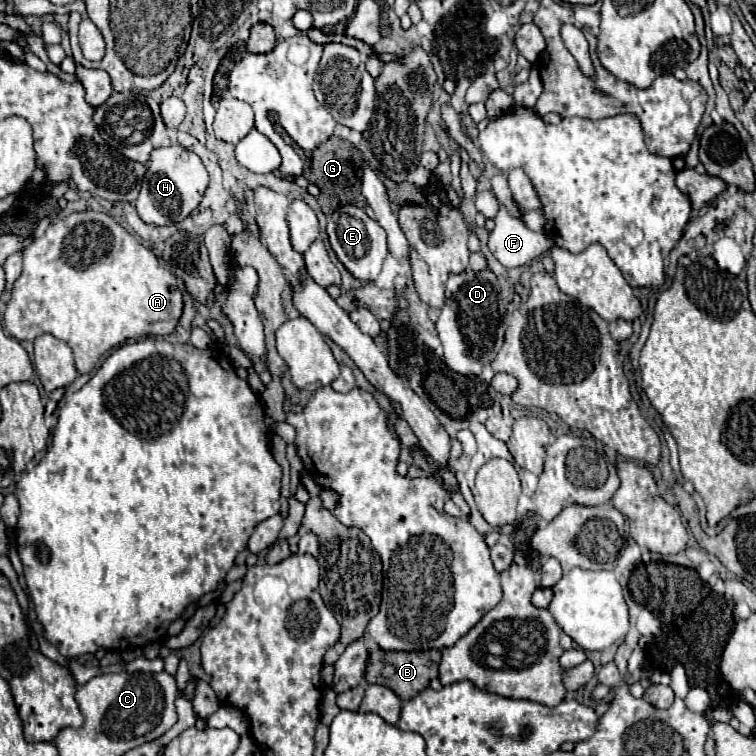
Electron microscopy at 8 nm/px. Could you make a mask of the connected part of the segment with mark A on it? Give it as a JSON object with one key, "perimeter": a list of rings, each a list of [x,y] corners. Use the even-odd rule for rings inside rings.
{"perimeter":[[[74,212],[68,218],[46,228],[44,236],[36,238],[24,248],[24,268],[12,286],[10,300],[4,310],[4,328],[16,340],[34,342],[40,334],[52,334],[64,340],[76,360],[80,374],[90,374],[98,360],[126,340],[140,340],[142,336],[166,336],[174,332],[182,316],[184,298],[178,278],[160,266],[152,250],[144,248],[132,234],[128,234],[112,216],[102,212]]]}

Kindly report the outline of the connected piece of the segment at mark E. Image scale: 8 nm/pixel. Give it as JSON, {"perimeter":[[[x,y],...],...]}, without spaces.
{"perimeter":[[[342,204],[330,216],[326,232],[328,232],[330,246],[336,252],[338,260],[346,266],[346,270],[354,278],[364,280],[364,282],[374,282],[378,278],[378,274],[382,270],[382,264],[388,256],[386,232],[382,230],[382,226],[378,222],[368,218],[366,212],[362,208],[358,208],[356,204]]]}

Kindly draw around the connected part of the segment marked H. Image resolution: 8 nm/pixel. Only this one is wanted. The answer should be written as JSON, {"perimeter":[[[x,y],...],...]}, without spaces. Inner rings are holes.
{"perimeter":[[[172,144],[168,148],[158,148],[152,152],[148,172],[142,180],[142,190],[136,200],[138,216],[152,226],[172,226],[182,222],[194,208],[198,208],[202,200],[202,192],[206,192],[208,184],[208,172],[202,164],[202,160],[190,152],[184,150],[178,144]]]}

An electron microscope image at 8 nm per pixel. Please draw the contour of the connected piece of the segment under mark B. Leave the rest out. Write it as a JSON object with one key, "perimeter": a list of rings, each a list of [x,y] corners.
{"perimeter":[[[372,648],[366,662],[364,678],[368,684],[382,684],[394,690],[402,700],[408,700],[416,696],[420,690],[428,686],[432,678],[438,676],[438,664],[440,664],[440,652],[428,650],[428,652],[384,652],[380,648]]]}

